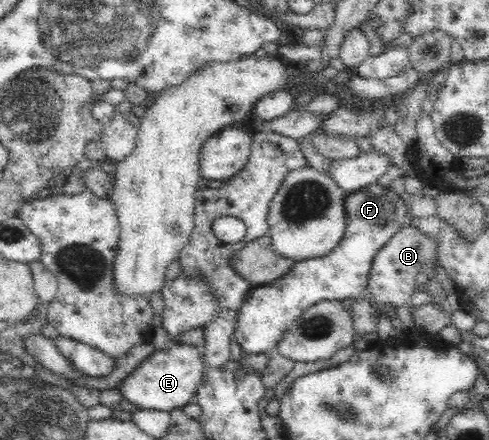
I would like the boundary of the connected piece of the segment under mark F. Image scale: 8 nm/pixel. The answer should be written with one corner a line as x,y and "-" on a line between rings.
377,184
347,193
346,228
335,249
324,257
302,260
289,273
253,287
239,308
233,336
244,354
275,350
286,329
306,310
323,300
342,301
364,297
371,302
367,289
373,259
387,241
407,225
407,206
400,195

